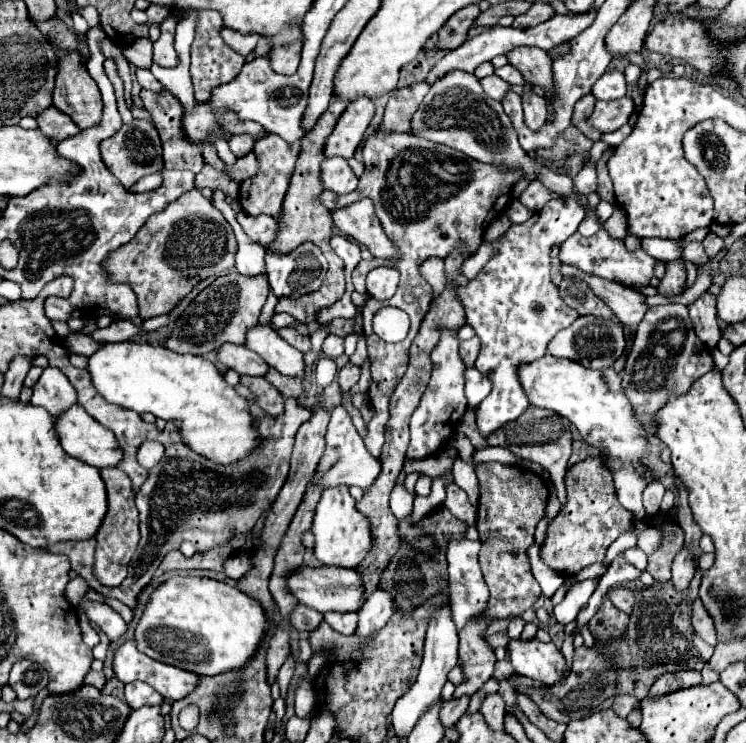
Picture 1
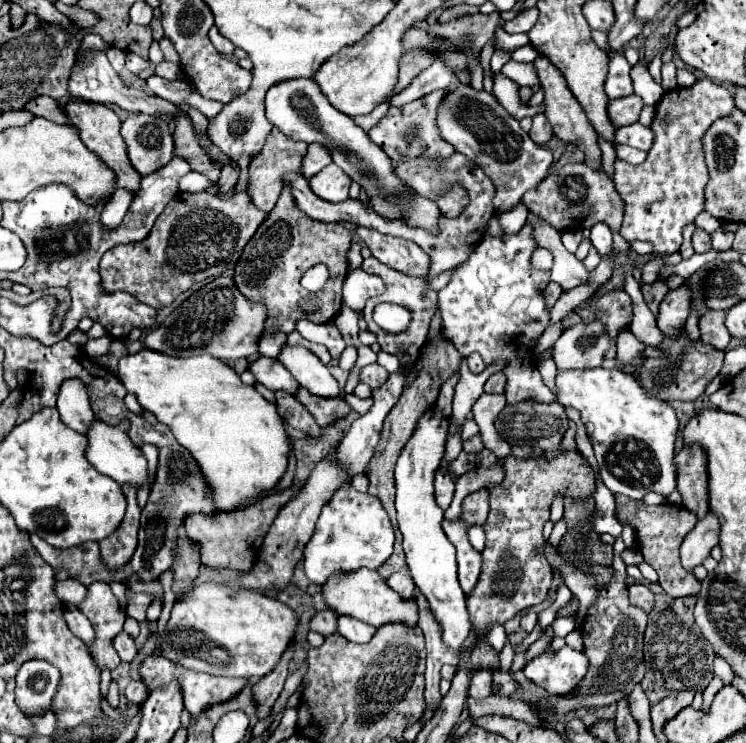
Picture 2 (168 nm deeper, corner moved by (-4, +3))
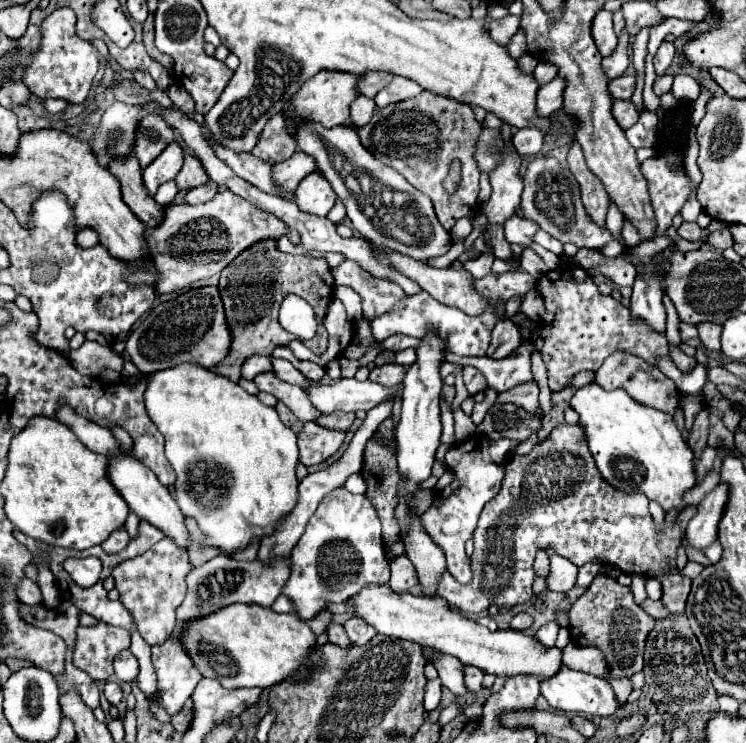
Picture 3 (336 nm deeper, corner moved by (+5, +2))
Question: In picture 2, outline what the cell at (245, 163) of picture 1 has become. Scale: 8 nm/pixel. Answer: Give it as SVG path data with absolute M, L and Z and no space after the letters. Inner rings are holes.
M225 165L225 167L221 169L221 177L219 177L219 181L217 181L219 193L231 191L231 189L235 187L235 183L237 183L237 177L239 177L239 171L237 171L233 165Z

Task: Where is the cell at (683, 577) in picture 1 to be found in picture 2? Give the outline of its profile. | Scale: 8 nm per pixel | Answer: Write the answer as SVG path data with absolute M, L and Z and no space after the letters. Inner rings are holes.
M707 515L697 523L695 529L685 535L681 543L681 567L685 571L693 571L697 565L703 563L705 557L709 557L711 547L719 543L719 521L715 515Z

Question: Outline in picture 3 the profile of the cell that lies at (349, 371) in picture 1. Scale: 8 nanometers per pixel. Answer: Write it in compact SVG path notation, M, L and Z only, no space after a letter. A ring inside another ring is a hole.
M388 362L384 366L376 366L370 372L370 380L378 382L378 384L386 384L386 386L398 386L404 380L406 368L396 364L396 362Z

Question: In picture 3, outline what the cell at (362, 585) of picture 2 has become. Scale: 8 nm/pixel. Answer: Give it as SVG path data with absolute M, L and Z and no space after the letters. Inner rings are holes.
M374 584L372 588L366 588L358 596L354 596L354 600L350 600L348 604L354 604L356 606L356 616L362 618L362 620L366 620L374 628L378 628L380 634L386 634L386 636L392 636L392 638L400 638L400 640L410 640L410 642L416 642L420 646L436 648L438 652L456 656L464 666L476 666L476 668L480 668L484 674L494 674L494 676L504 676L504 678L538 676L538 680L548 680L562 666L562 650L560 648L556 648L556 646L546 648L540 642L534 642L532 636L526 636L526 634L514 632L514 630L496 630L496 632L490 632L488 628L480 626L478 622L468 620L462 614L454 612L446 604L446 600L442 600L440 596L414 596L410 592L402 592L402 596L400 596L400 594L392 592L392 588L386 586L386 584L384 586L376 586Z

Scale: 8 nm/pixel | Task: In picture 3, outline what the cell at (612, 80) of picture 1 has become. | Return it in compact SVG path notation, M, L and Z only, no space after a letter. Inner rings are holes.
M624 74L618 76L614 80L610 80L608 90L612 94L612 98L622 98L622 100L630 100L636 88L636 76L634 74Z

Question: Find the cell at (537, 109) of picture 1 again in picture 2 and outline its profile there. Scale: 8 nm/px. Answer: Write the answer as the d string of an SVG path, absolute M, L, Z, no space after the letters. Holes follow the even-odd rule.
M537 113L533 117L533 127L531 127L529 135L537 145L545 145L553 137L553 129L551 129L551 123L547 121L545 113Z

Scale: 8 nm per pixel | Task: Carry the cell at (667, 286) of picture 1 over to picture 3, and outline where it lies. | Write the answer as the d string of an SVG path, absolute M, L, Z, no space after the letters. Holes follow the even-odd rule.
M670 346L670 356L674 358L674 364L686 374L686 372L692 372L694 368L696 368L696 358L690 358L690 356L686 356L684 352L680 352L676 346Z

